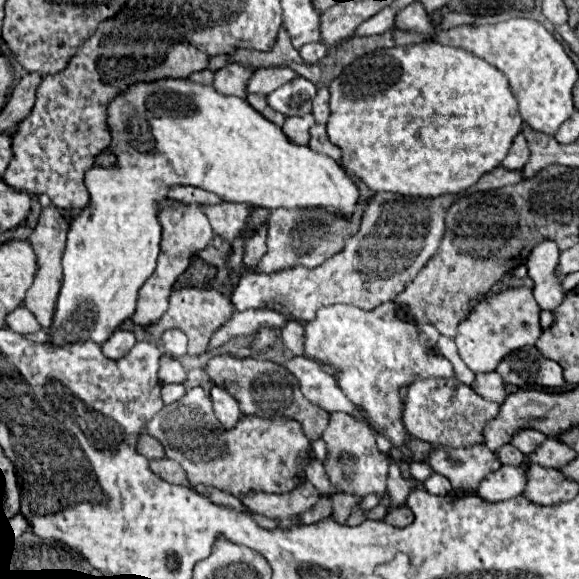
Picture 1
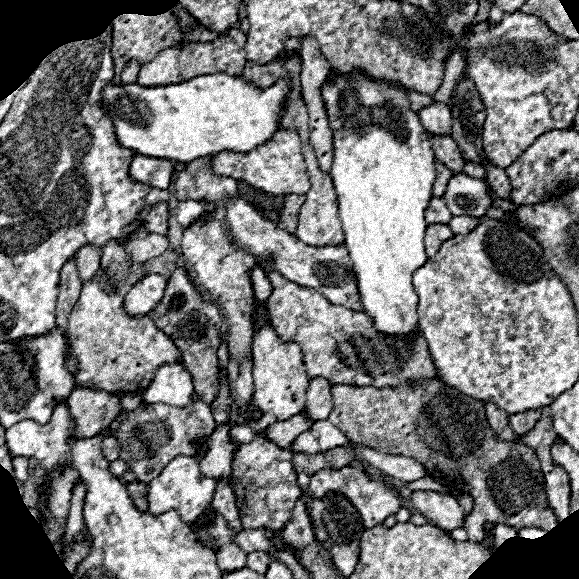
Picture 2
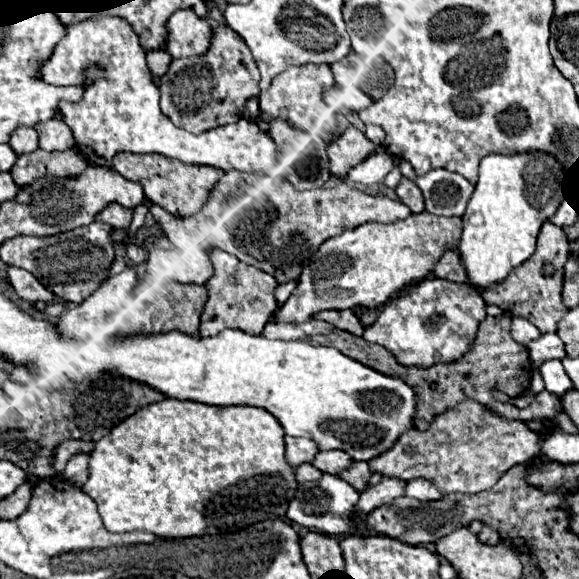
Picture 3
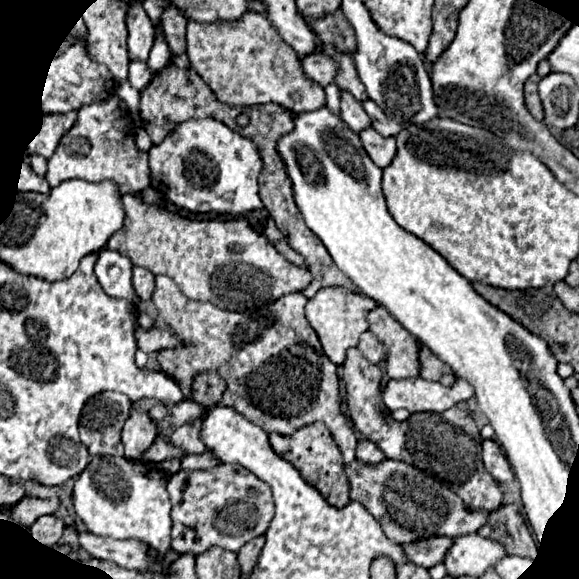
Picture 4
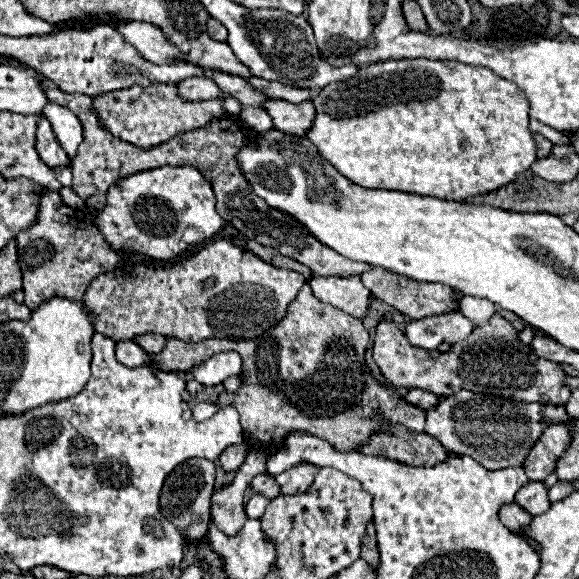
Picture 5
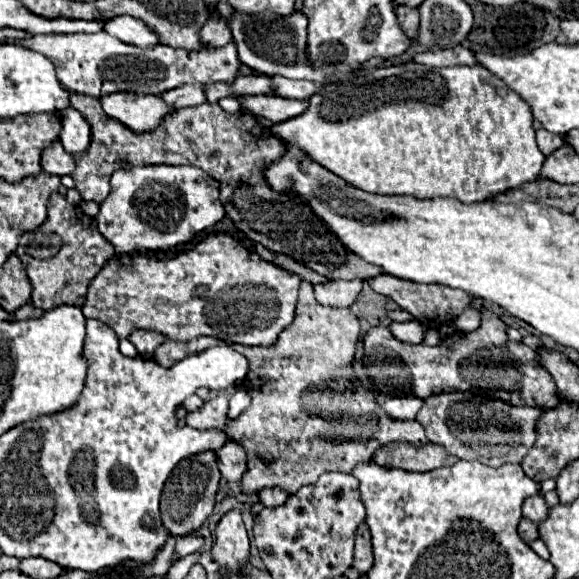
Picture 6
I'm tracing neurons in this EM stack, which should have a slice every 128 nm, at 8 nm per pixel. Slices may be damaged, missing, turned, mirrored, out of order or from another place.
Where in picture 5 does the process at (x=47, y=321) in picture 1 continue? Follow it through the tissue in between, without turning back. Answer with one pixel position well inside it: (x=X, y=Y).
(x=59, y=257)

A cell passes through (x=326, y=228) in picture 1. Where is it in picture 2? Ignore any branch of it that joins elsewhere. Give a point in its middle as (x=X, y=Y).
(x=327, y=269)

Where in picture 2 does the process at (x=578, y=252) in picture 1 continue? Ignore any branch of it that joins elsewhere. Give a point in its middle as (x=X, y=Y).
(x=443, y=511)

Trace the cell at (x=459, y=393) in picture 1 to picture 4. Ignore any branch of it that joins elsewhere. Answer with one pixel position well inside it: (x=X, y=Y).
(x=367, y=452)

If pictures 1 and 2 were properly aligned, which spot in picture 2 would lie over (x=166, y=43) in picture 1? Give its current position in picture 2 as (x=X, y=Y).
(x=442, y=60)

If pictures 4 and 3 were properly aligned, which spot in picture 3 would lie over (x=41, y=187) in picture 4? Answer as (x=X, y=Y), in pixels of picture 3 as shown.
(x=553, y=218)

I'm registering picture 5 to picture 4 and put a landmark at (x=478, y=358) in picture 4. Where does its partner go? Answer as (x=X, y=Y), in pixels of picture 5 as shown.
(x=488, y=265)

